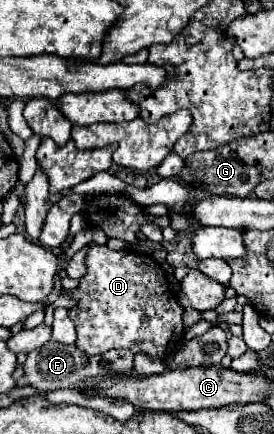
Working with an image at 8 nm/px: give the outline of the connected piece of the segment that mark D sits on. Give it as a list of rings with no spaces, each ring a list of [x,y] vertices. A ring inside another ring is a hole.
[[[91,245],[85,261],[87,275],[79,281],[79,287],[63,291],[63,295],[77,303],[77,307],[67,309],[77,327],[77,347],[87,355],[123,347],[133,353],[167,359],[171,349],[175,351],[179,345],[185,327],[181,321],[183,309],[169,291],[161,265],[147,253],[111,251],[107,245]]]

